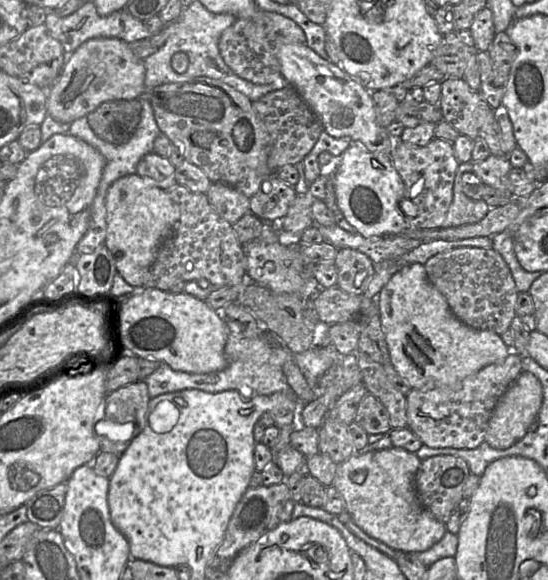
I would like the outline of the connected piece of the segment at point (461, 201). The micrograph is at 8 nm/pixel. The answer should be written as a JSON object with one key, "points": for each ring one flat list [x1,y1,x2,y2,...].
{"points":[[471,160,461,163,458,167,453,186,453,200,443,227,451,228,478,223,491,209,484,200,473,200,467,197,462,190,461,177,466,172,472,172,473,165,474,161]]}

